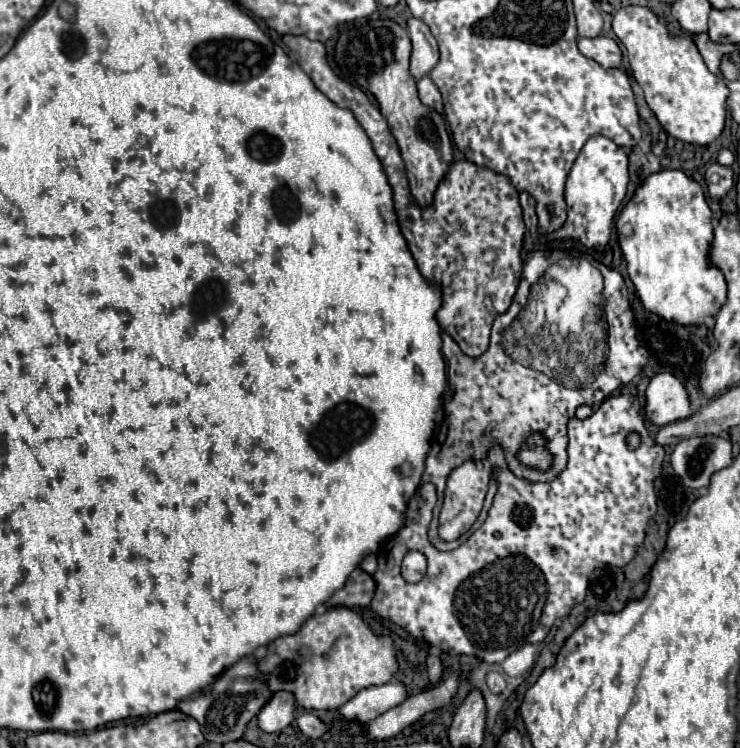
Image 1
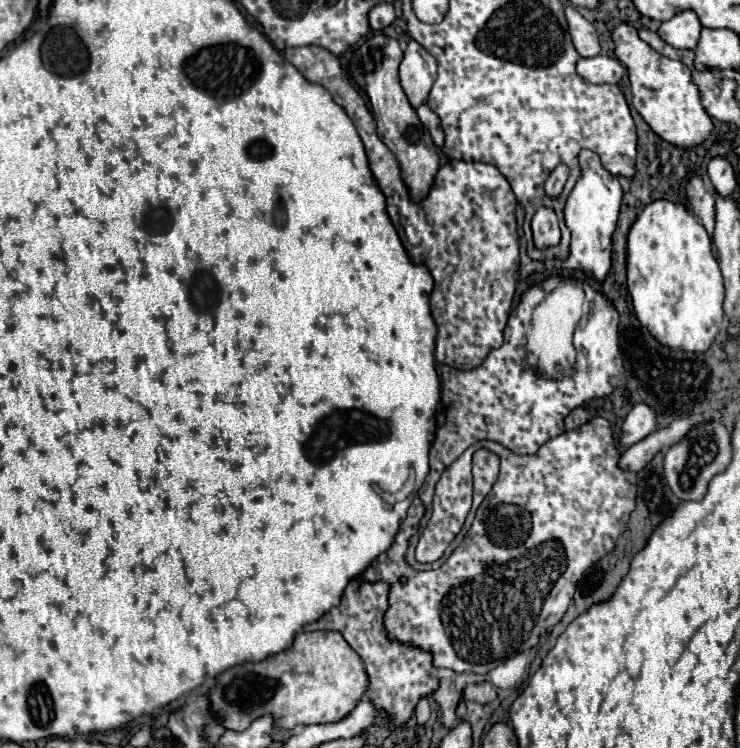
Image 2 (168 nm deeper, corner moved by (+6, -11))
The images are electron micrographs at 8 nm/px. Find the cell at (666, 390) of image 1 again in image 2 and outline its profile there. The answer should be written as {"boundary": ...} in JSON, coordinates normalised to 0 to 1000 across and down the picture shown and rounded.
{"boundary":[[[857,540],[854,548],[849,551],[843,570],[841,570],[841,583],[838,583],[838,594],[843,596],[854,596],[862,588],[873,586],[876,580],[886,578],[889,572],[889,561],[884,556],[884,545],[878,545],[876,540]]]}

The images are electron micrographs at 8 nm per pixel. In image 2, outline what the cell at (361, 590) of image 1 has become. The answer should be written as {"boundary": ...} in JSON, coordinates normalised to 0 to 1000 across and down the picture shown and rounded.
{"boundary":[[[478,773],[465,789],[459,810],[449,813],[432,829],[414,834],[411,842],[457,842],[495,888],[500,904],[500,936],[508,941],[511,949],[522,949],[535,968],[546,968],[557,957],[565,936],[570,930],[581,930],[592,920],[592,896],[584,890],[584,877],[578,872],[570,872],[568,866],[551,861],[527,858],[522,853],[522,842],[516,834],[522,813],[524,781],[500,781],[492,773]]]}

